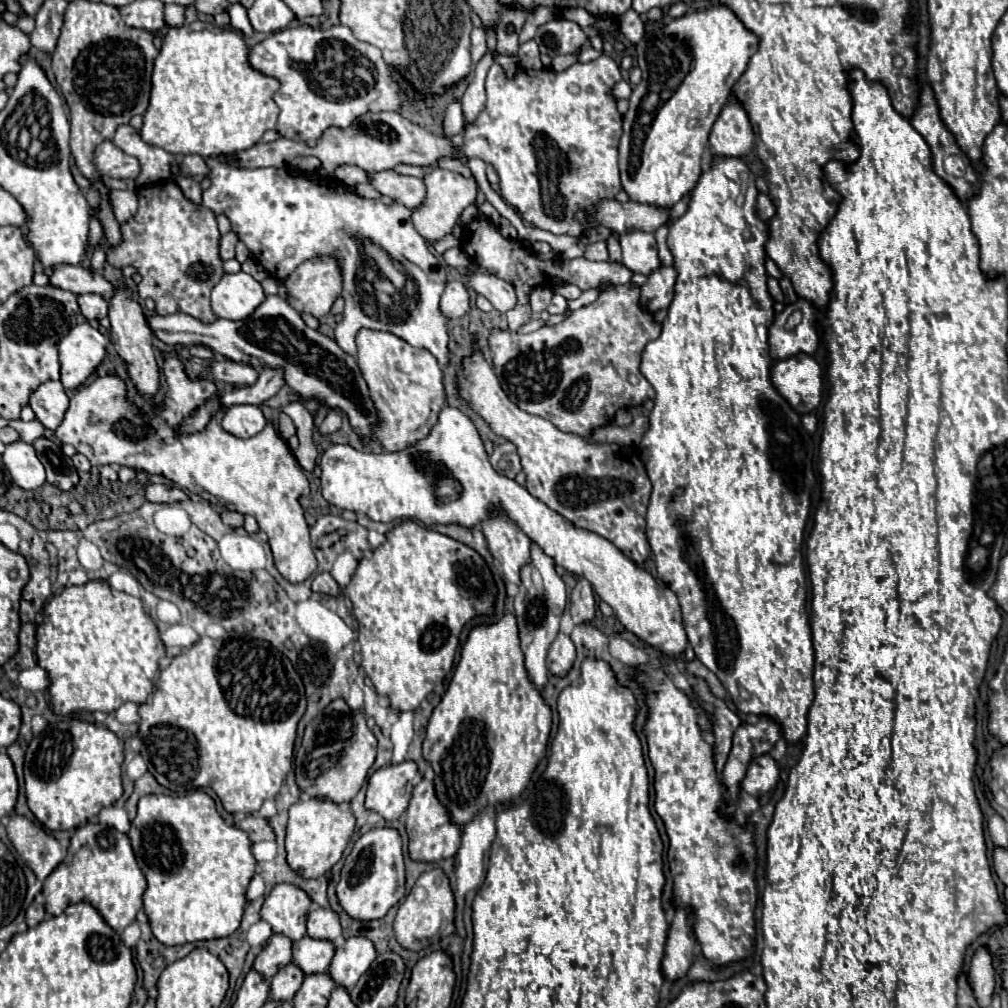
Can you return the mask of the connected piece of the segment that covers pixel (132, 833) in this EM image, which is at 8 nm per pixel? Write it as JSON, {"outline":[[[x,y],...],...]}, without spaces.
{"outline":[[[202,789],[180,794],[150,794],[138,802],[138,814],[128,830],[132,850],[138,866],[146,876],[146,890],[142,894],[144,912],[150,920],[154,936],[166,944],[186,944],[198,940],[212,940],[230,936],[238,926],[246,906],[246,886],[256,874],[256,858],[252,856],[252,842],[246,832],[226,826],[216,812],[214,800]]]}

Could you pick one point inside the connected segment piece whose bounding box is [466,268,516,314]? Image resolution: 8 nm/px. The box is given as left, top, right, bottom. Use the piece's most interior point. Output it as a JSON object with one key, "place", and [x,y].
{"place":[501,294]}

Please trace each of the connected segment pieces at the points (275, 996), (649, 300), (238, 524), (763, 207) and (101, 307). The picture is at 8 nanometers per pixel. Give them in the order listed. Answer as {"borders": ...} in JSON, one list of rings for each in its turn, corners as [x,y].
{"borders":[[[[288,964],[270,980],[270,1000],[274,1002],[290,1002],[298,988],[302,986],[304,972],[300,968],[294,968],[294,964]]],[[[660,266],[646,276],[648,280],[640,286],[640,302],[648,312],[658,312],[670,306],[674,296],[674,266]]],[[[224,512],[222,514],[222,522],[236,530],[236,528],[242,528],[244,526],[244,516],[240,512]]],[[[758,192],[756,212],[758,212],[758,218],[764,222],[768,222],[770,216],[774,216],[774,204],[770,204],[770,198],[764,192]]],[[[82,294],[78,296],[78,306],[86,320],[102,320],[108,316],[108,304],[106,300],[102,300],[102,296]]]]}

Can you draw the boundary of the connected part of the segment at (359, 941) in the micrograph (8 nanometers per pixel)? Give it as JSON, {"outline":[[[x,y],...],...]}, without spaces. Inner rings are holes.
{"outline":[[[364,936],[348,938],[342,946],[336,948],[328,968],[328,976],[338,986],[350,990],[358,982],[358,978],[366,972],[366,968],[372,964],[374,958],[376,948],[368,938]]]}

